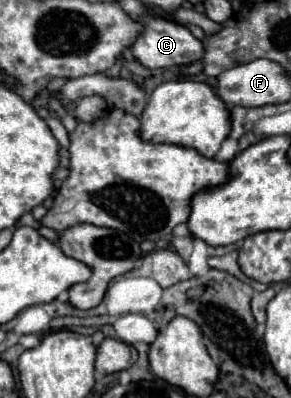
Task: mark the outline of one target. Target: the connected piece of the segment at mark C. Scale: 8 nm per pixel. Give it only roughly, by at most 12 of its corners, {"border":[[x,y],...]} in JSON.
{"border":[[143,20],[131,50],[147,68],[203,58],[205,48],[185,26]]}

